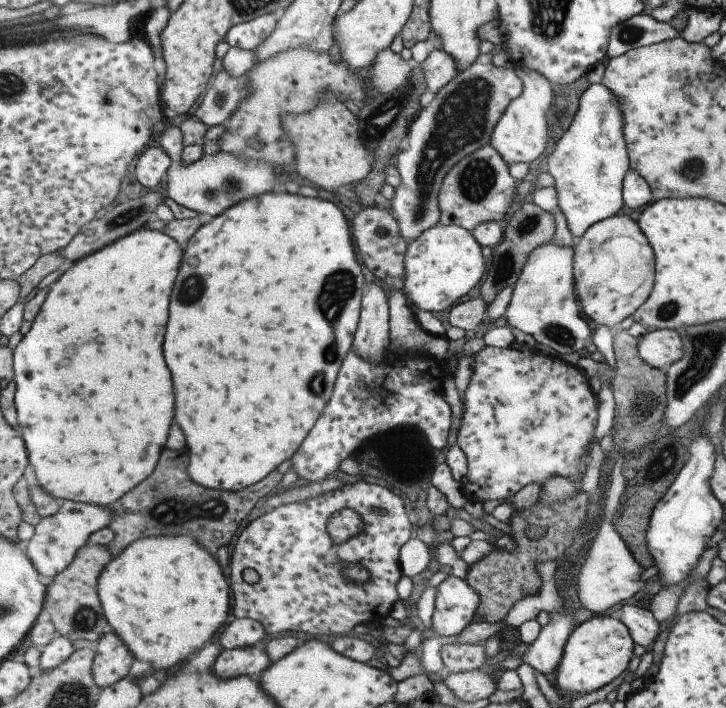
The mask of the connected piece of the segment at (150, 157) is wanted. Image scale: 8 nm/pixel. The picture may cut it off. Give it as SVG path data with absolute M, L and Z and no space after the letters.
M152 146L139 156L135 176L142 186L157 188L172 167L172 158L162 146Z

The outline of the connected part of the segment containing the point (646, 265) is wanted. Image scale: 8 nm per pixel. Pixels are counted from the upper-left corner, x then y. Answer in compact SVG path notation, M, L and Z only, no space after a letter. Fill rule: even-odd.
M619 214L594 224L574 247L574 277L586 316L613 328L634 315L650 298L655 284L655 251L638 221Z

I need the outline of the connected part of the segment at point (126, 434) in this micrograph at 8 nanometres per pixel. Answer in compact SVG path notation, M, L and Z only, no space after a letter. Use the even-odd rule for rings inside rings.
M147 227L117 240L114 244L87 256L75 263L60 279L49 287L48 296L42 311L35 319L34 326L23 336L21 342L14 348L14 369L18 389L16 392L16 407L20 432L30 453L30 464L34 468L38 484L59 500L77 501L109 507L123 499L129 492L135 490L139 483L150 478L158 467L163 448L169 438L169 430L175 420L175 390L173 376L163 356L163 342L169 322L169 298L175 286L179 268L181 268L184 248L165 230L149 230ZM75 398L75 406L81 404L79 420L71 418L71 404Z

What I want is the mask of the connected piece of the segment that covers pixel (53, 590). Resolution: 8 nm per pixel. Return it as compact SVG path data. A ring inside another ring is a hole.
M89 542L78 552L74 562L65 571L54 577L48 587L44 610L51 613L51 620L59 629L61 636L71 640L84 638L96 645L106 634L105 628L109 621L98 593L98 580L114 557L107 546Z

